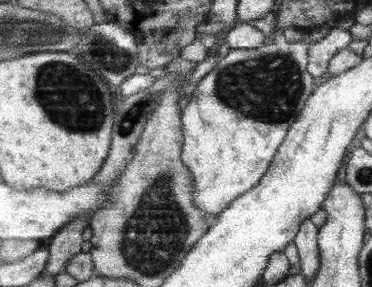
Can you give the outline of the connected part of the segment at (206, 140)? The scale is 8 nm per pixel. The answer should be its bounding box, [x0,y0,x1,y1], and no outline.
[183,31,319,213]

